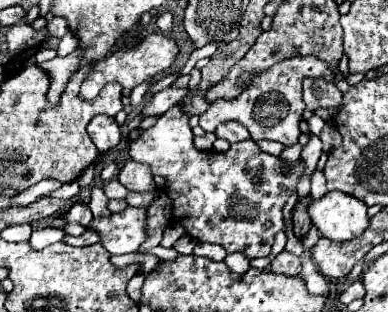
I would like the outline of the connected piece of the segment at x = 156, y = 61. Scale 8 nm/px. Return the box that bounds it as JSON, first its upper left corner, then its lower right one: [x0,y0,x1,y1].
[80,31,178,101]

